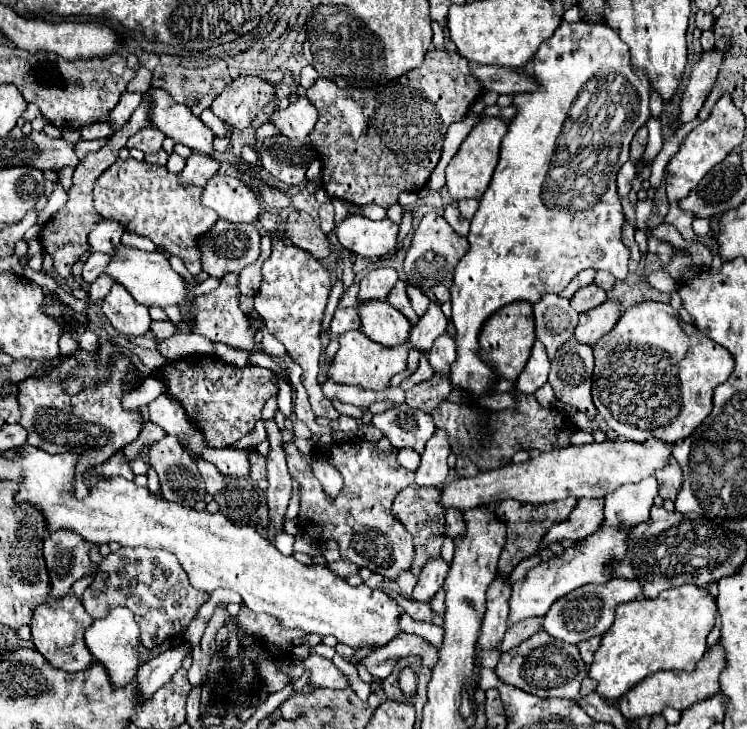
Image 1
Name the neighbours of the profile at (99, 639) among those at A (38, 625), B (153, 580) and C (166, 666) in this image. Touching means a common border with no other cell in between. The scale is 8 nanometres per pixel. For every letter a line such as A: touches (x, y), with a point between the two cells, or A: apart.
A: touches (86, 645)
B: touches (132, 616)
C: touches (138, 669)

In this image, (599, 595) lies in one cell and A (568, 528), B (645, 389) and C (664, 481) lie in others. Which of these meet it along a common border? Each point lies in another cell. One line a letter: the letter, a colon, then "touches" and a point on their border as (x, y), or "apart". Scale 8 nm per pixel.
A: apart
B: apart
C: apart

